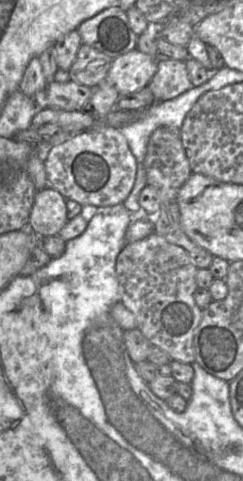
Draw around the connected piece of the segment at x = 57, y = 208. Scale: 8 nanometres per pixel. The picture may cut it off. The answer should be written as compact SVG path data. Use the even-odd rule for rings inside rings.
M49 185L37 191L28 228L39 237L58 235L68 222L66 198Z

